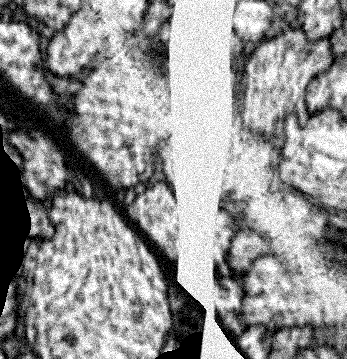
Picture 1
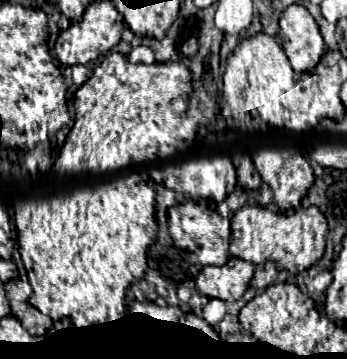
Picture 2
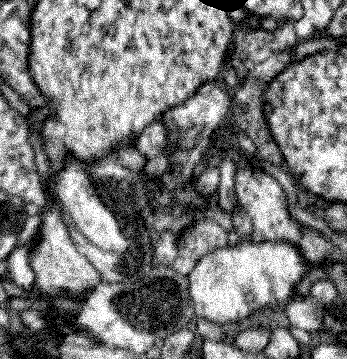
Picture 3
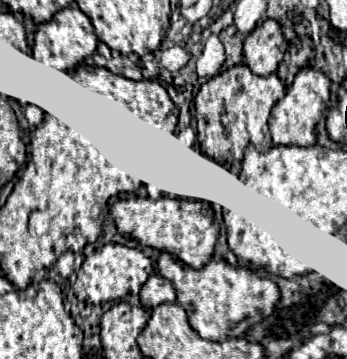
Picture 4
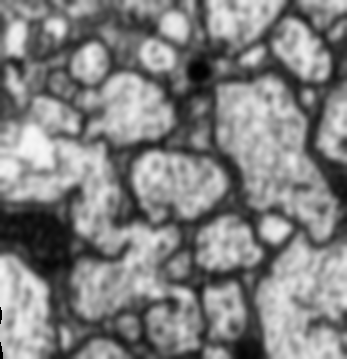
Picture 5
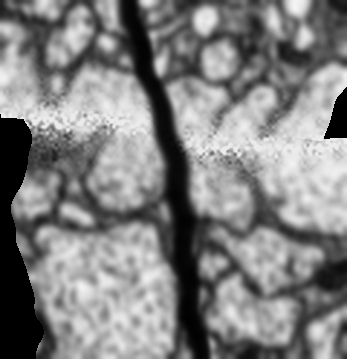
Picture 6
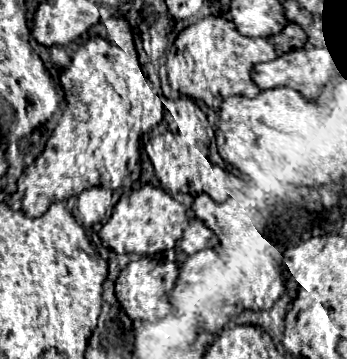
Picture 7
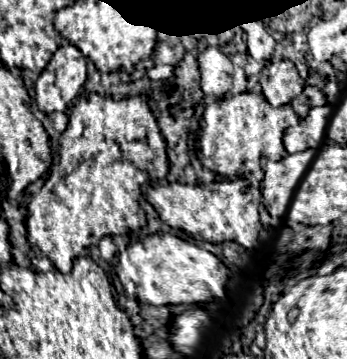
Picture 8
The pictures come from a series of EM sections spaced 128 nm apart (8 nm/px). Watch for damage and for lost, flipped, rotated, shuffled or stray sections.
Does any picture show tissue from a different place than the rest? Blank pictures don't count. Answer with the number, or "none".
3

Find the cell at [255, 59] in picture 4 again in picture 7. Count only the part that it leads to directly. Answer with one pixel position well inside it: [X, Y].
[257, 13]

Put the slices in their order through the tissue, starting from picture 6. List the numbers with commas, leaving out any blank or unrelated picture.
6, 4, 8, 1, 7, 5, 2

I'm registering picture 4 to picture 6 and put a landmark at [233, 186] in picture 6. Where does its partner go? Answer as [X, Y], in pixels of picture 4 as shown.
[197, 228]

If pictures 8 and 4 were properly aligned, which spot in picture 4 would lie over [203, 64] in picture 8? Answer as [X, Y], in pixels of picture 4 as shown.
[196, 47]

